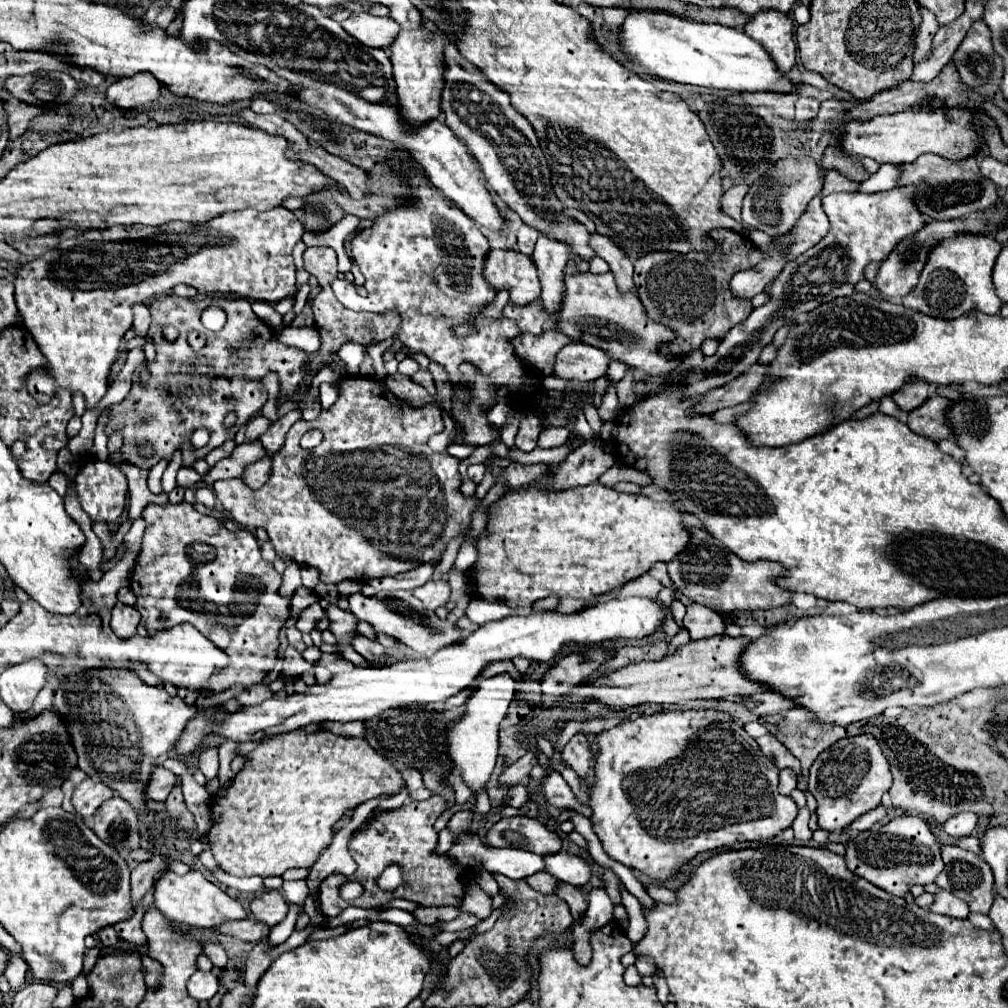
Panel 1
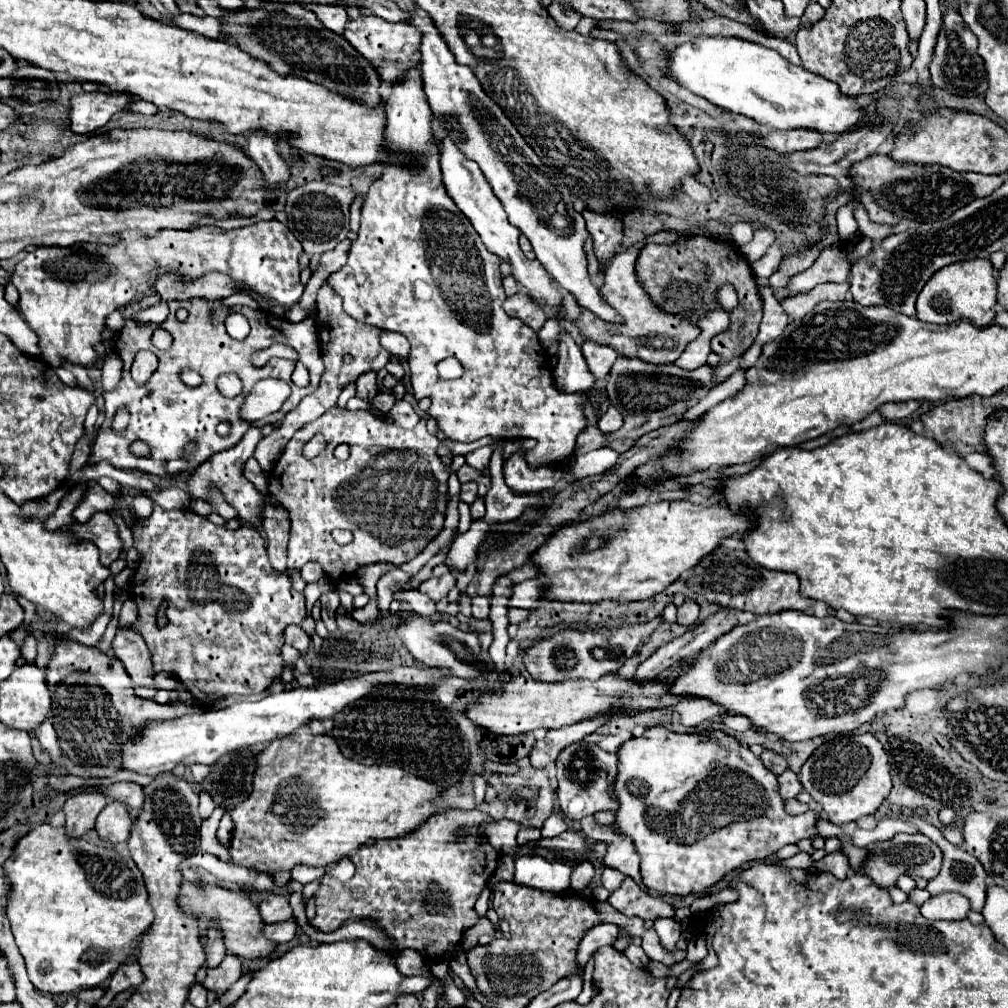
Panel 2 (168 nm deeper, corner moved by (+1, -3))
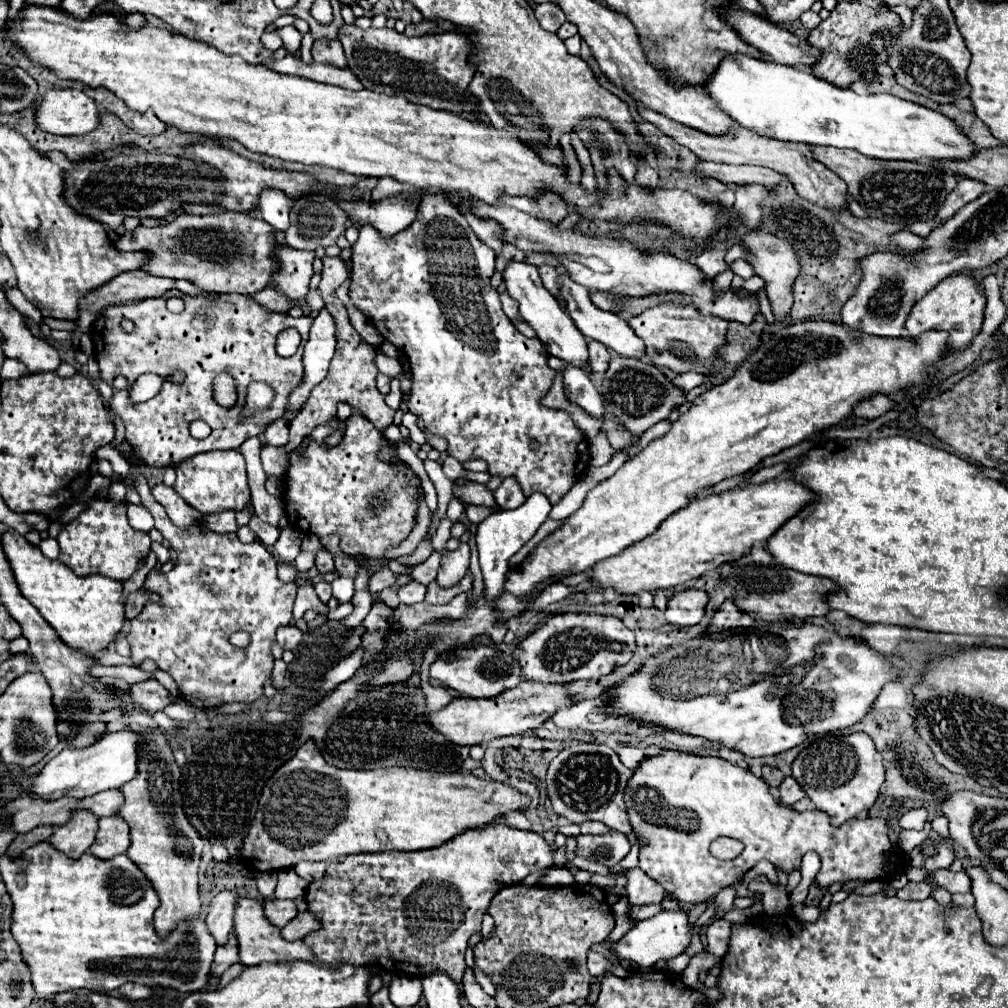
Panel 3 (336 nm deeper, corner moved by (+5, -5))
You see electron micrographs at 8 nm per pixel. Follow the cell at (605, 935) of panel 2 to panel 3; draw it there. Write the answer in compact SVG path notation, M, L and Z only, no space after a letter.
M662 910L654 918L638 922L636 928L632 928L616 944L616 952L620 956L630 956L638 966L654 966L660 960L672 960L682 952L686 952L686 948L692 942L692 936L694 936L694 930L688 922L686 910Z

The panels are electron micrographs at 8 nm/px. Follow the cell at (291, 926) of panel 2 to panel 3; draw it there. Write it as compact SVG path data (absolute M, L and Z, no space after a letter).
M302 912L302 918L296 916L282 928L282 936L286 940L304 940L304 936L320 930L320 920L312 912Z

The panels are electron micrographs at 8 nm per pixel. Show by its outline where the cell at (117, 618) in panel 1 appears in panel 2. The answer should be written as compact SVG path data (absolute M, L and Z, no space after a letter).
M118 626L112 640L116 658L124 664L126 672L132 676L132 686L154 686L150 652L144 638L132 626Z

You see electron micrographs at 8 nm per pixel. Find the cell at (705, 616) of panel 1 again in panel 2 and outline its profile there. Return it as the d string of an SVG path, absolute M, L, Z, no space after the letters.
M686 599L678 608L678 624L692 628L696 620L698 620L698 604L692 604L691 599Z

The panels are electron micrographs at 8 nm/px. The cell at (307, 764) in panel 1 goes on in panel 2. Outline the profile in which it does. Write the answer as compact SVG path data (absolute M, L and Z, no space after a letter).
M302 726L300 730L296 730L292 736L288 738L282 738L282 740L276 740L272 742L268 748L264 748L262 752L256 754L256 774L254 774L254 782L252 782L254 790L250 792L250 796L246 800L242 800L238 806L232 808L230 816L232 816L232 822L234 822L234 834L232 834L232 840L230 840L230 864L234 866L244 866L244 868L252 868L252 870L258 870L258 872L266 872L266 874L276 874L276 872L290 872L296 864L308 864L308 866L316 866L316 868L326 868L334 862L338 862L340 858L348 856L352 850L360 848L362 844L368 844L368 840L380 840L380 838L398 838L402 834L408 834L412 830L416 830L416 826L420 826L424 822L424 818L432 816L434 812L438 812L438 808L430 806L428 802L440 794L442 790L436 788L432 782L426 782L418 776L412 776L412 774L406 774L404 770L396 768L396 766L366 766L366 764L360 764L356 760L350 760L350 758L344 758L344 754L340 754L340 746L336 742L336 738L332 738L330 734L318 734L314 736L308 726Z

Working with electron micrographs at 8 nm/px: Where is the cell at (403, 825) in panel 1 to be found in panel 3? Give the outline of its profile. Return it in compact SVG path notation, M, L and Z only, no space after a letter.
M504 824L466 830L432 850L352 854L330 864L326 874L308 886L308 910L322 920L322 928L306 936L304 944L312 948L318 962L324 966L378 966L392 974L408 974L416 978L444 972L458 984L458 988L462 988L468 940L480 932L482 916L488 912L494 892L522 882L534 868L552 868L552 864L552 846L540 834L512 830Z

